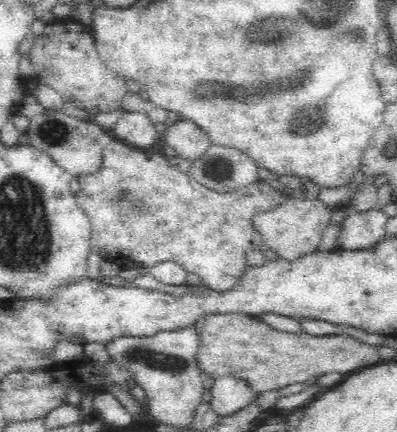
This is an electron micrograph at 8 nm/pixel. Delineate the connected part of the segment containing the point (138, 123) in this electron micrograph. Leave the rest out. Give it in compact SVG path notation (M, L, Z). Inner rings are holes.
M122 113L112 127L112 133L118 141L140 151L150 149L160 139L160 133L156 133L156 125L152 125L150 119L142 113Z

